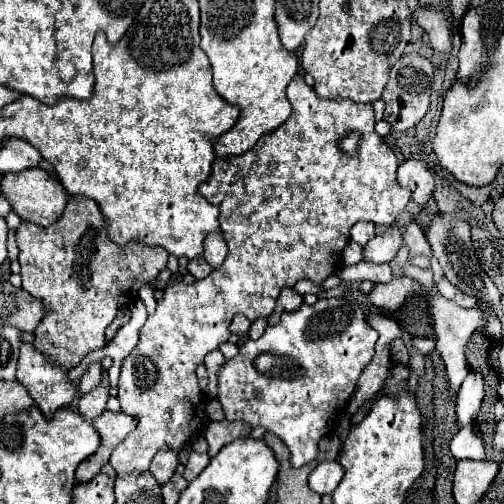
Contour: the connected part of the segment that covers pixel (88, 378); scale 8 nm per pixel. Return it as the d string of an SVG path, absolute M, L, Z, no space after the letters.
M100 361L90 363L88 369L86 369L86 373L84 373L82 379L80 379L78 393L80 393L80 395L86 395L86 393L92 391L96 385L100 385L100 379L102 379L102 367L100 367Z

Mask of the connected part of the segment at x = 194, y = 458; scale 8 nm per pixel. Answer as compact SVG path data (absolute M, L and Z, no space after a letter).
M192 453L188 463L186 463L186 469L184 469L184 479L190 483L192 479L196 479L204 469L206 465L210 463L210 457L206 453Z

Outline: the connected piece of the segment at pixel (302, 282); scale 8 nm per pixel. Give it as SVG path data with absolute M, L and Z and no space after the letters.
M300 279L296 285L294 285L294 289L296 289L300 295L306 295L306 293L318 295L318 293L320 293L320 285L316 285L316 283L308 281L308 279Z

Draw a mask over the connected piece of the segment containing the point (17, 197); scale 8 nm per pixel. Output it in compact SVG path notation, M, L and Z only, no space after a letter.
M32 167L32 169L24 169L18 173L6 173L2 179L2 193L8 199L8 203L12 205L12 209L28 221L40 223L42 227L52 225L64 211L70 195L68 191L58 183L58 179L54 175L50 175L48 171L40 169L40 167Z

